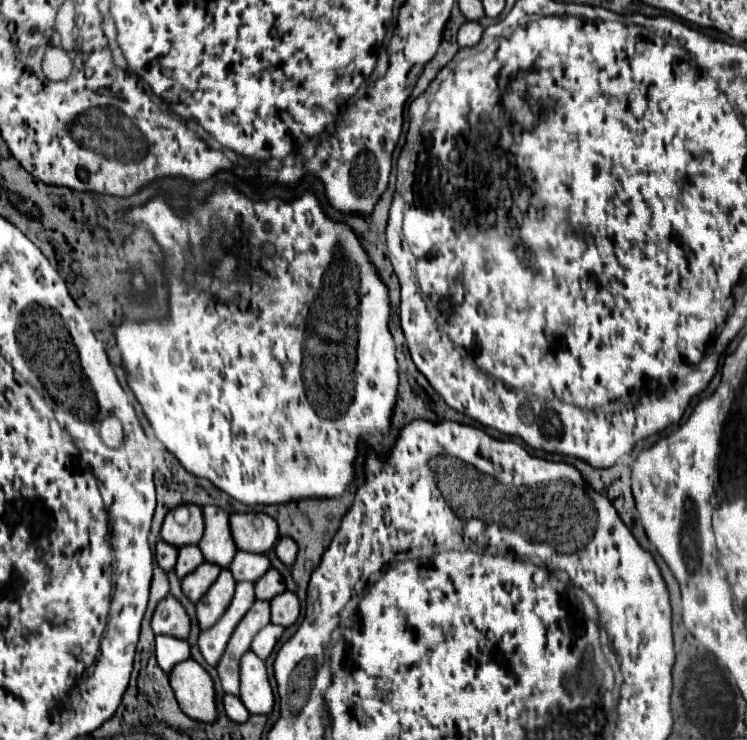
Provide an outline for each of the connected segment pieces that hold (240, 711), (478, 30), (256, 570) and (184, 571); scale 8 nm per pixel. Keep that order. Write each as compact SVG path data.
M225 694L223 696L223 706L225 706L225 714L233 720L233 722L245 722L249 718L247 708L241 704L241 700L233 694Z
M465 22L465 24L459 28L459 36L457 36L459 48L475 46L475 44L481 40L481 34L483 34L483 28L479 26L479 22Z
M237 552L235 560L229 564L229 570L237 582L255 582L269 570L269 558L267 554Z
M181 546L177 564L175 564L175 574L177 578L185 578L189 572L193 572L199 564L203 564L203 554L199 552L199 546Z

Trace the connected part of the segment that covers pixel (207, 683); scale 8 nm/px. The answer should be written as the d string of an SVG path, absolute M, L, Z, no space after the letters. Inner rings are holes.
M187 658L169 672L169 684L181 710L197 722L215 722L215 690L211 676L193 660Z

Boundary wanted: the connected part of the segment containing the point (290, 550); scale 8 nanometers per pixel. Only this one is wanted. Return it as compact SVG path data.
M281 538L275 546L275 556L285 564L285 566L291 566L295 562L295 556L297 556L297 544L291 540L291 538Z

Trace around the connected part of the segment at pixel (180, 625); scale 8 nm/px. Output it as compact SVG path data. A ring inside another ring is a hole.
M167 596L157 604L151 618L151 628L153 628L153 634L187 638L191 624L185 608L173 596Z

